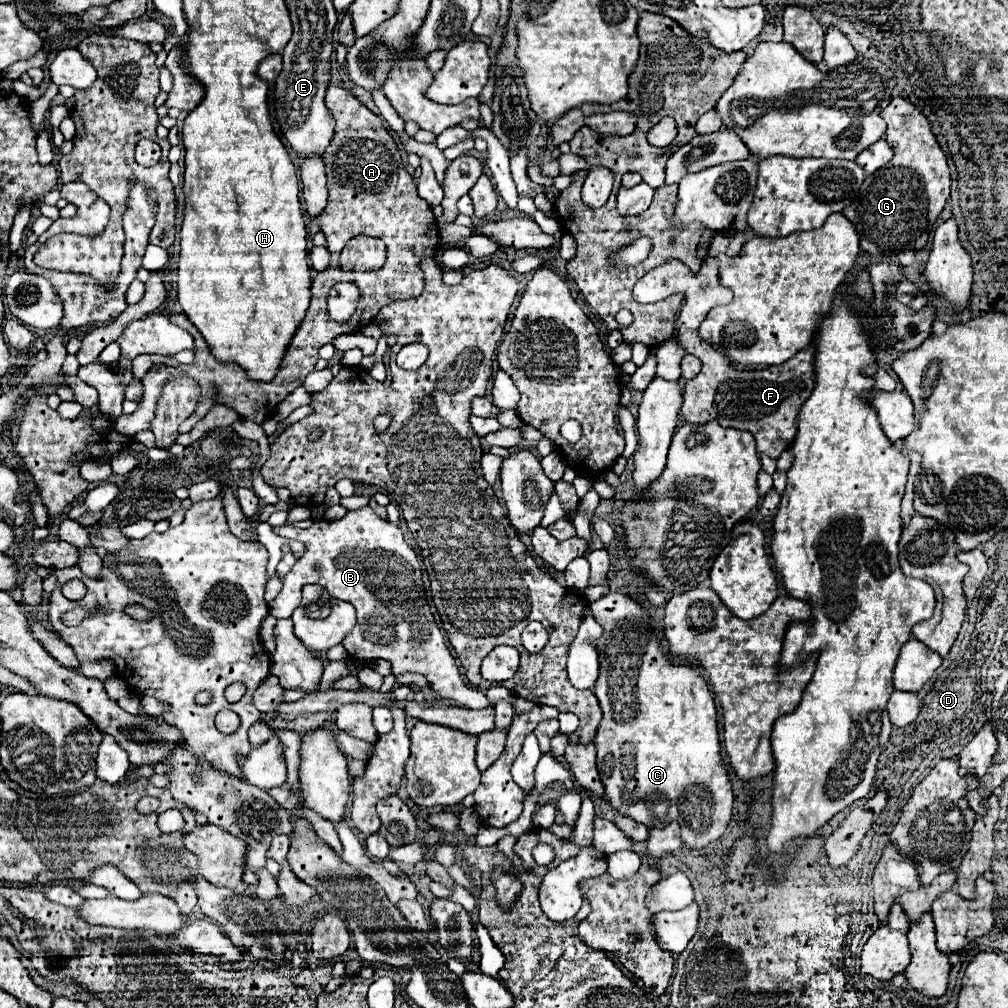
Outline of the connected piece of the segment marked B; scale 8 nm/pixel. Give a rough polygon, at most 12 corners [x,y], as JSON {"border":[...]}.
{"border":[[366,506],[306,530],[268,604],[302,586],[356,608],[342,644],[394,674],[456,662],[430,612],[420,560]]}

